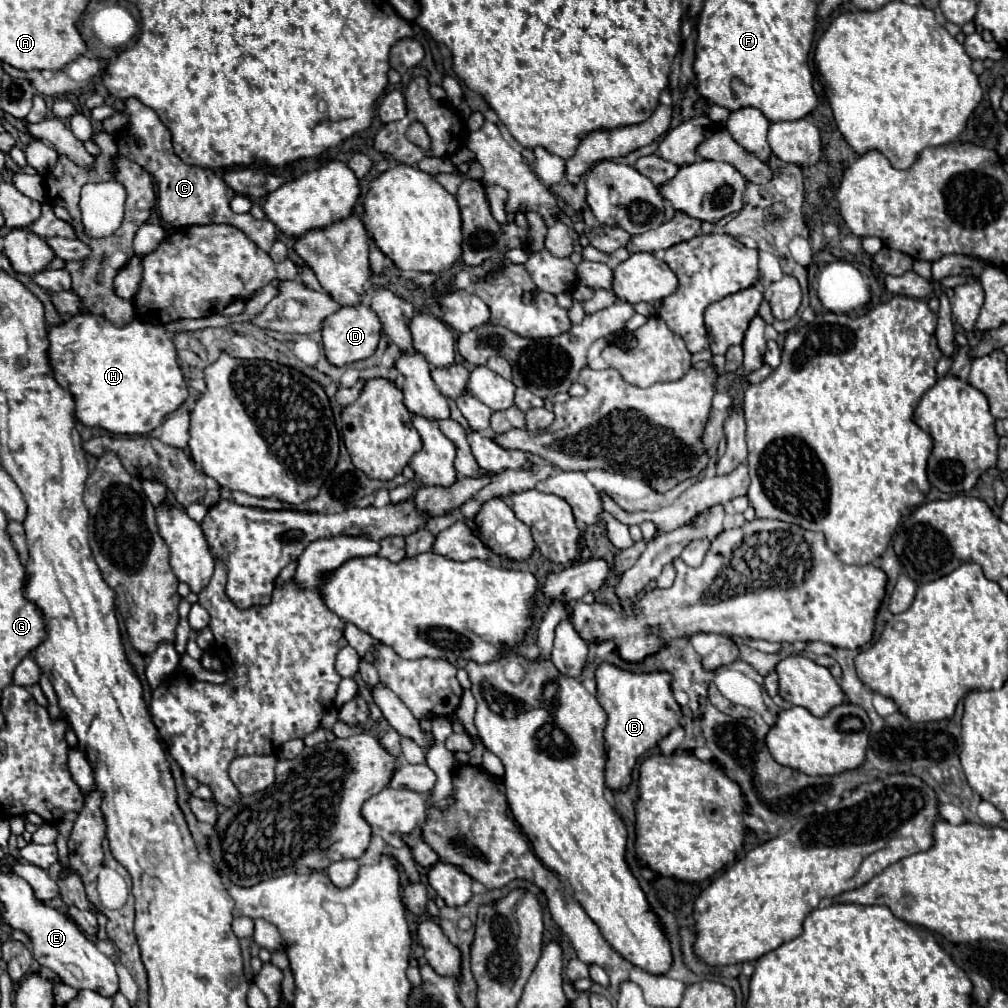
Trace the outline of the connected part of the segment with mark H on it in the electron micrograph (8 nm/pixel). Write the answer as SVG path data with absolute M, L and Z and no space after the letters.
M81 312L67 322L47 328L49 366L61 388L75 398L75 416L83 426L103 428L111 434L145 436L157 428L169 412L175 412L187 398L187 384L177 364L175 344L163 324L133 320L123 328L113 326L105 316Z

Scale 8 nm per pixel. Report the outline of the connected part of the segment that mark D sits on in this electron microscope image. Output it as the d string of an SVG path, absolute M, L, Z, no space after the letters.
M359 304L359 306L353 306L353 308L341 308L339 312L331 314L323 322L325 356L333 366L339 366L339 368L349 366L357 360L369 358L379 344L379 336L381 336L381 322L379 322L377 314L367 304Z

